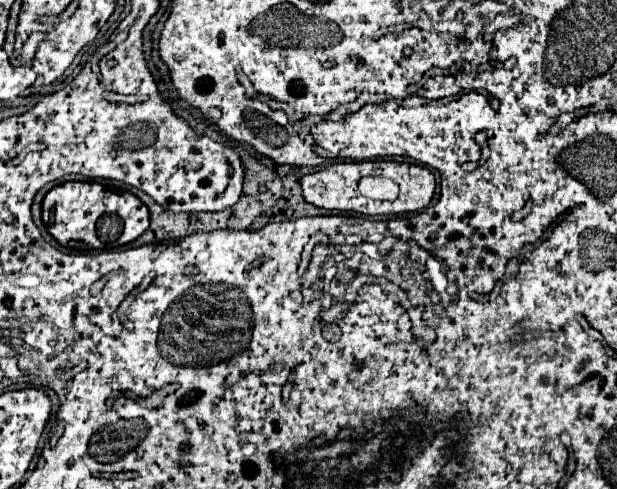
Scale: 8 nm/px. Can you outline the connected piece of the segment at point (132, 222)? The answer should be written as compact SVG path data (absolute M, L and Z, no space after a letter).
M66 181L56 185L42 201L42 221L60 243L82 241L90 249L114 249L136 241L150 225L148 207L130 191L110 191L100 183Z

